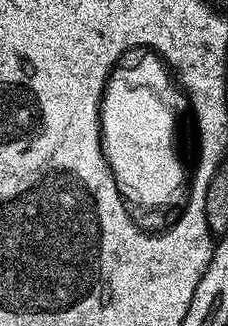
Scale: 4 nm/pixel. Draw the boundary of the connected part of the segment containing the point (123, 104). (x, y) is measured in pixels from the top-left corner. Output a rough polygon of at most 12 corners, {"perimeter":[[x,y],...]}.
{"perimeter":[[129,49],[102,93],[102,150],[122,200],[188,189],[187,105],[154,49]]}

